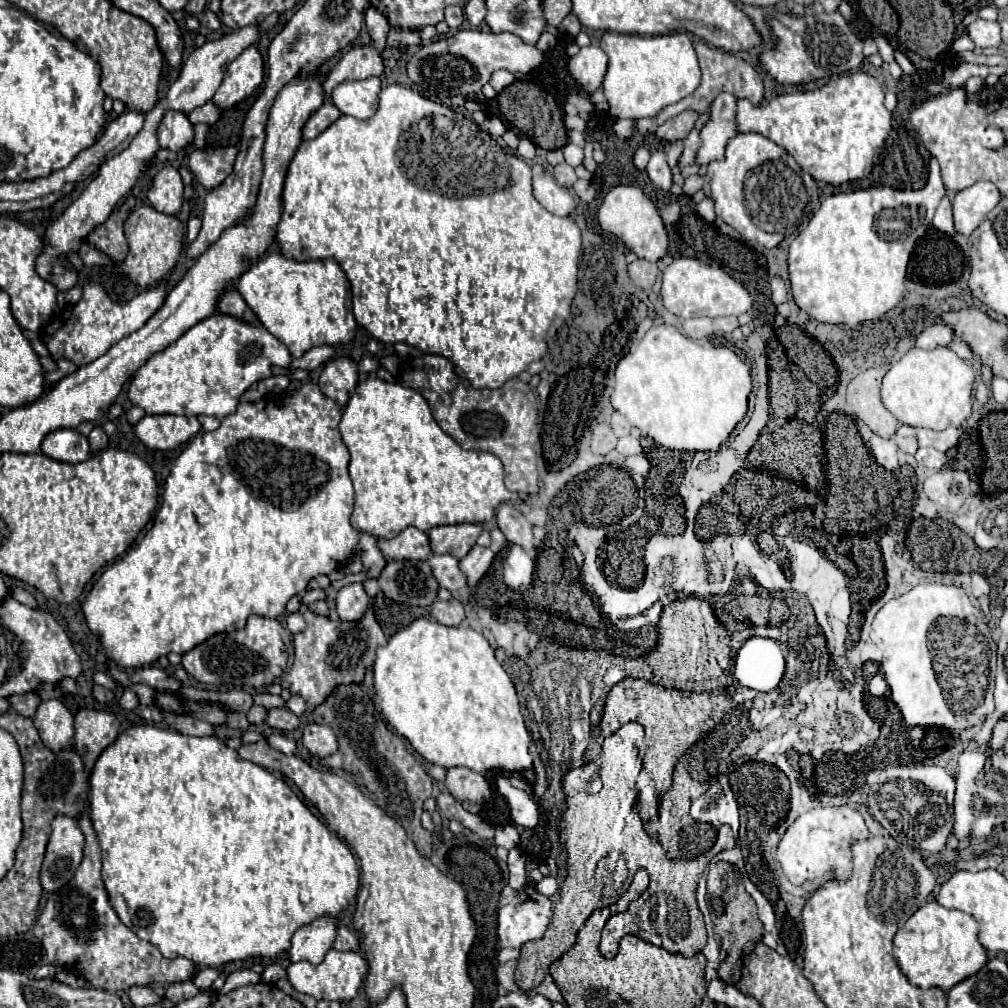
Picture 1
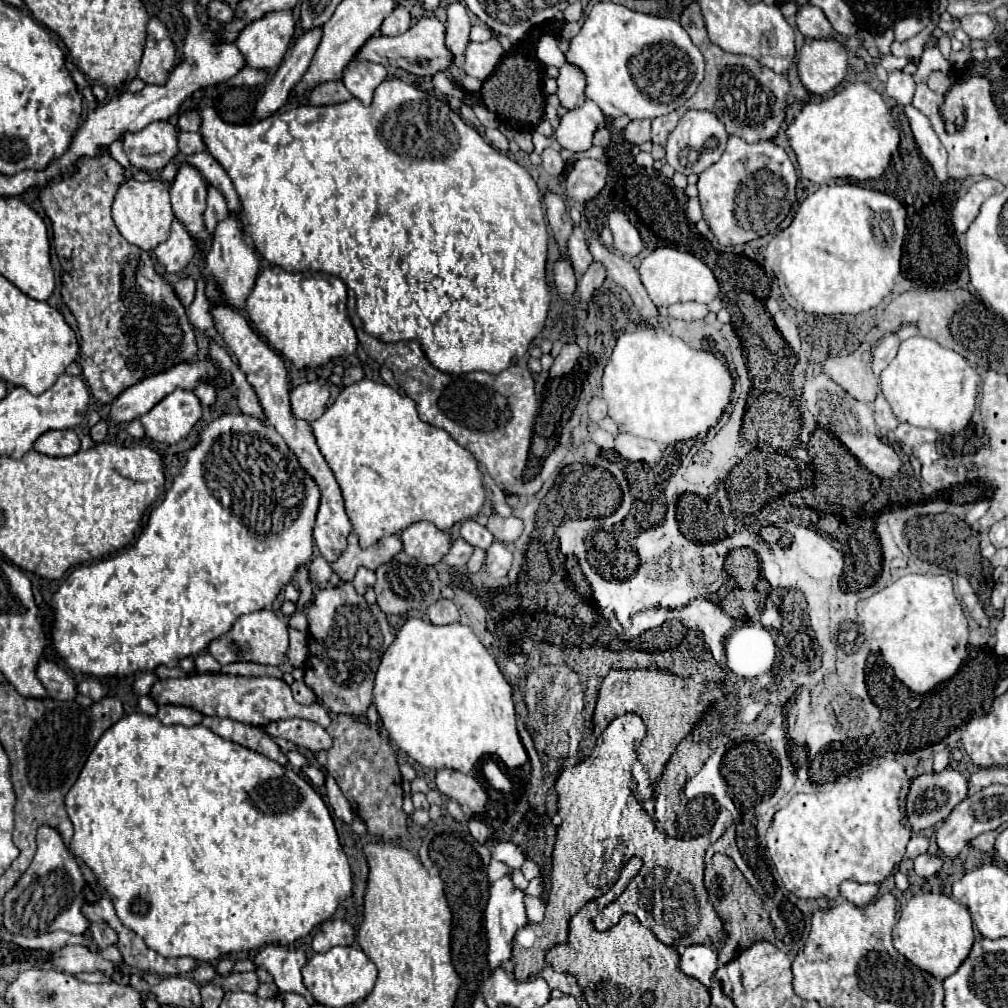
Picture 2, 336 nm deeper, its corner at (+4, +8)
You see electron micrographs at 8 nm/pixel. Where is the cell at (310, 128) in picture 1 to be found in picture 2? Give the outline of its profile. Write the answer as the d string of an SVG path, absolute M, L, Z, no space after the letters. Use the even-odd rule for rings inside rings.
M326 82L326 84L320 84L316 86L312 92L310 92L310 100L308 104L310 106L330 106L330 104L340 104L340 102L346 102L354 98L346 86L342 82Z

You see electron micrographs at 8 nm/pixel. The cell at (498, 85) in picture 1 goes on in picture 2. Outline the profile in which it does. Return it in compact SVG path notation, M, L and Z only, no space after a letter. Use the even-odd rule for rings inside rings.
M488 40L488 42L470 42L466 48L466 62L464 70L468 76L474 76L478 80L486 80L498 62L504 56L504 48L500 46L498 40Z

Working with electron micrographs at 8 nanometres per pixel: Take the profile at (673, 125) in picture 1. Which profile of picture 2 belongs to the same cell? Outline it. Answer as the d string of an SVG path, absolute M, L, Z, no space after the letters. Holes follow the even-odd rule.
M634 120L624 128L624 140L632 142L632 144L644 144L650 142L650 122L652 120Z

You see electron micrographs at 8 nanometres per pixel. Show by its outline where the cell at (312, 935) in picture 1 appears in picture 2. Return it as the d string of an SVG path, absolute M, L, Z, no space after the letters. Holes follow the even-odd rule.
M264 946L262 952L254 958L258 968L266 968L274 980L280 992L296 992L306 998L309 1005L315 1000L308 988L302 984L302 974L300 968L306 962L306 952L302 948L284 948L284 946Z

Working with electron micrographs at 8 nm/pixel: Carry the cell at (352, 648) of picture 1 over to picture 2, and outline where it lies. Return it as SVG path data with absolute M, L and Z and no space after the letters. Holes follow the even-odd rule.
M348 582L336 588L324 588L306 610L308 618L308 660L304 664L304 682L332 714L360 716L372 702L374 674L384 650L392 644L386 614L378 604L368 604Z

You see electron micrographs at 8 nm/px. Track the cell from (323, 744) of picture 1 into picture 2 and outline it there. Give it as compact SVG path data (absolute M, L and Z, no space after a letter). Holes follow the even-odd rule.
M290 718L290 720L278 720L266 726L266 730L272 736L284 738L294 742L296 746L310 750L310 752L320 752L328 750L332 746L332 736L320 726L304 718Z

